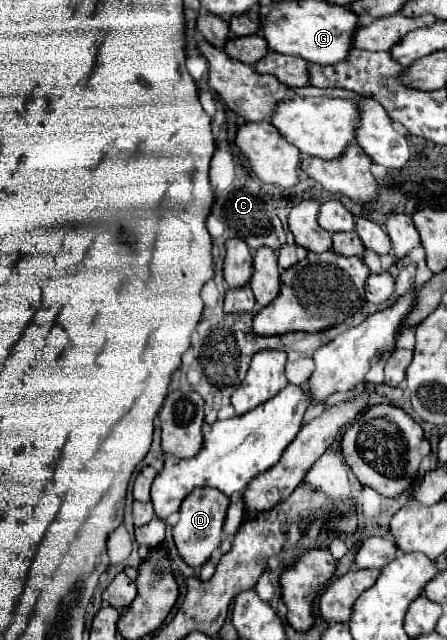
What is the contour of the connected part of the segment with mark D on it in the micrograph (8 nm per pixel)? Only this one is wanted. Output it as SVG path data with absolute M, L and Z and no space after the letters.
M198 487L184 499L180 507L180 521L172 529L172 535L174 535L174 545L178 549L178 555L184 559L188 567L194 567L198 571L210 559L214 549L218 549L220 531L222 531L228 505L230 505L230 499L210 487Z

